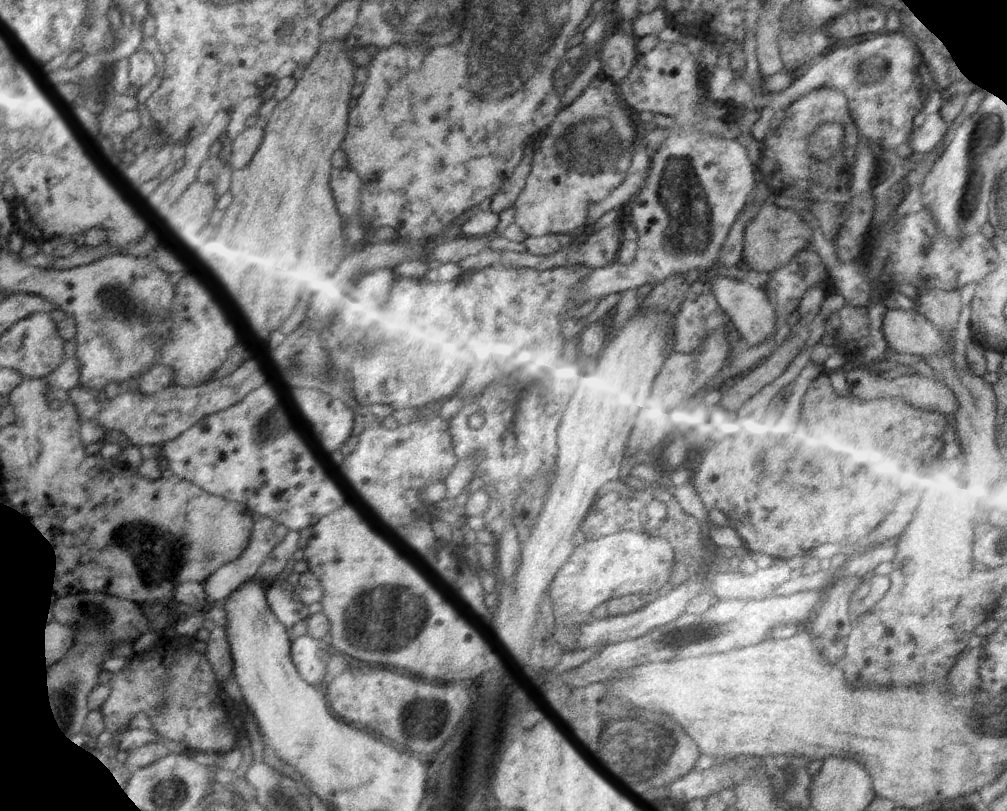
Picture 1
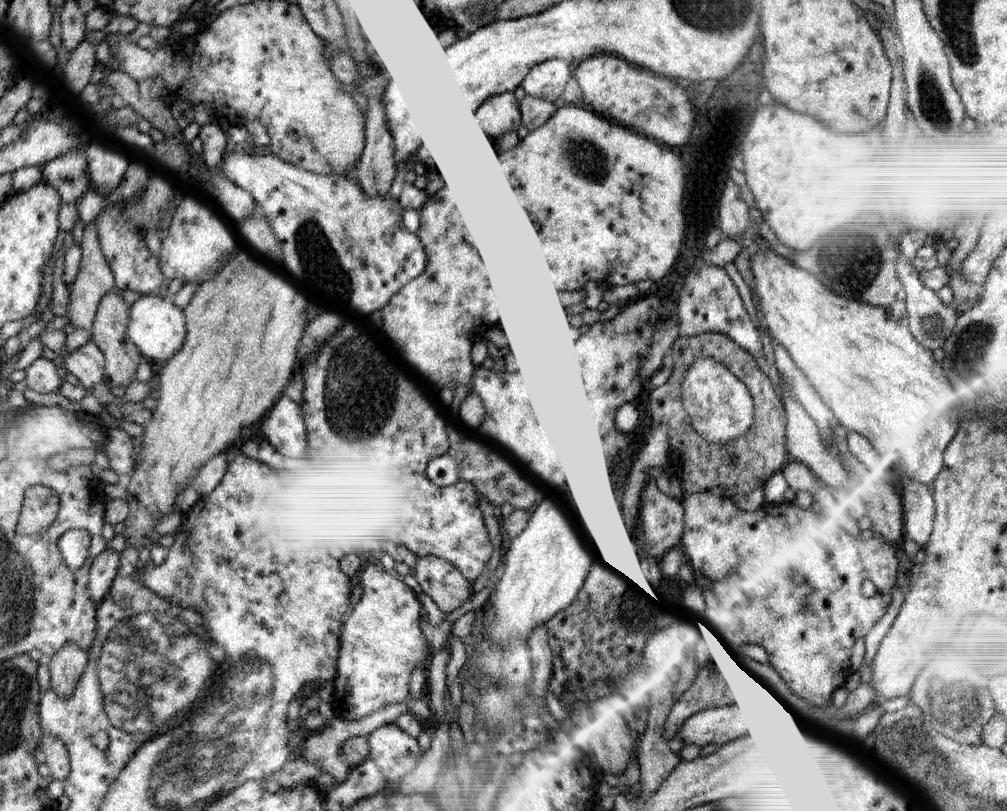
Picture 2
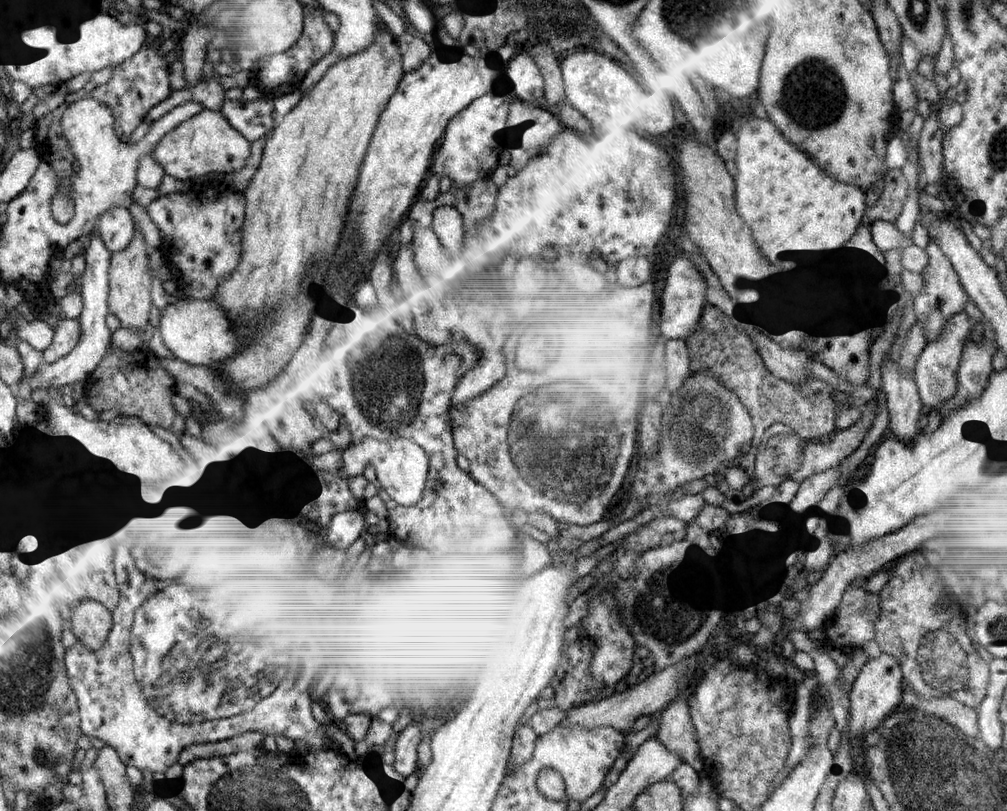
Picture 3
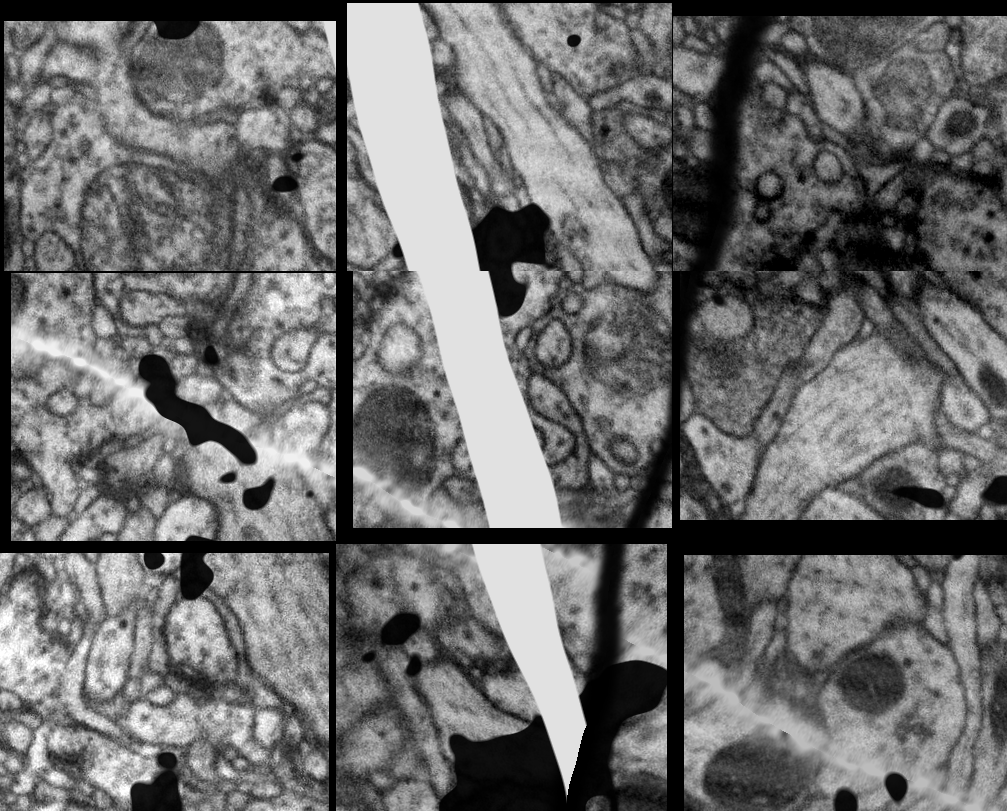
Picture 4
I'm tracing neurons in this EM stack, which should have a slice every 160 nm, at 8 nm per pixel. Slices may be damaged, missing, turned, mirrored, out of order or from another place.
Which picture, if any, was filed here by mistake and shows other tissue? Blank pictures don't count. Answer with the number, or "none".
none

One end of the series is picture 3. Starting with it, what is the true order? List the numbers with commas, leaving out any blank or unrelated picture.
3, 4, 2, 1

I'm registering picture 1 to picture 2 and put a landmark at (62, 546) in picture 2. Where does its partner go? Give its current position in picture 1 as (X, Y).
(274, 25)

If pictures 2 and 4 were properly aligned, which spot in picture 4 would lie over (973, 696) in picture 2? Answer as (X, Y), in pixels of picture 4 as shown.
(930, 78)

